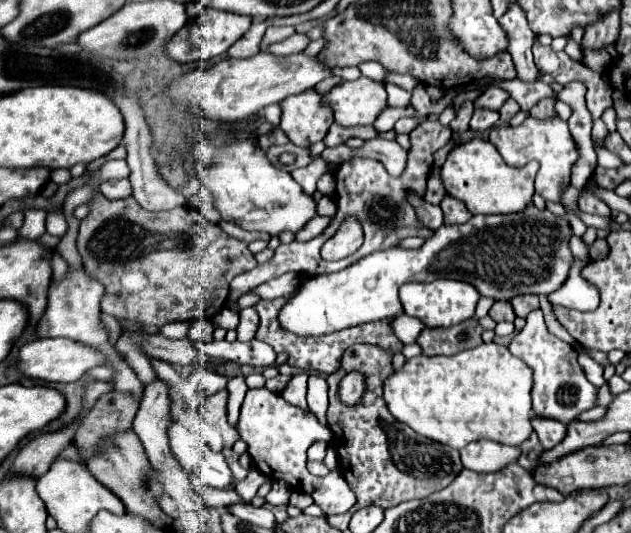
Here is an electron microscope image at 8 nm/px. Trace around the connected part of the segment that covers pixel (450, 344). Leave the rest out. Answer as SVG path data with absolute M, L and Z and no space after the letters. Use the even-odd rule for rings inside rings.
M475 317L465 319L455 327L423 329L419 335L419 345L425 355L451 355L463 349L473 349L481 345L481 325Z

